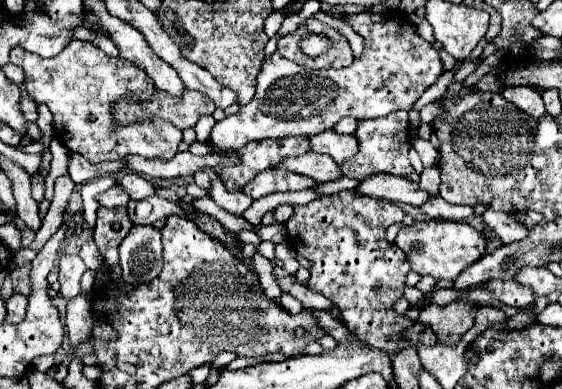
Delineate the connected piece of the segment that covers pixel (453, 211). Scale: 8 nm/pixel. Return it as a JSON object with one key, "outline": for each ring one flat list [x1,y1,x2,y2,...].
{"outline":[[435,195,427,203,421,205,421,211,429,217,443,217,443,219,465,219,473,215,473,209,469,205,451,205,443,197]]}

